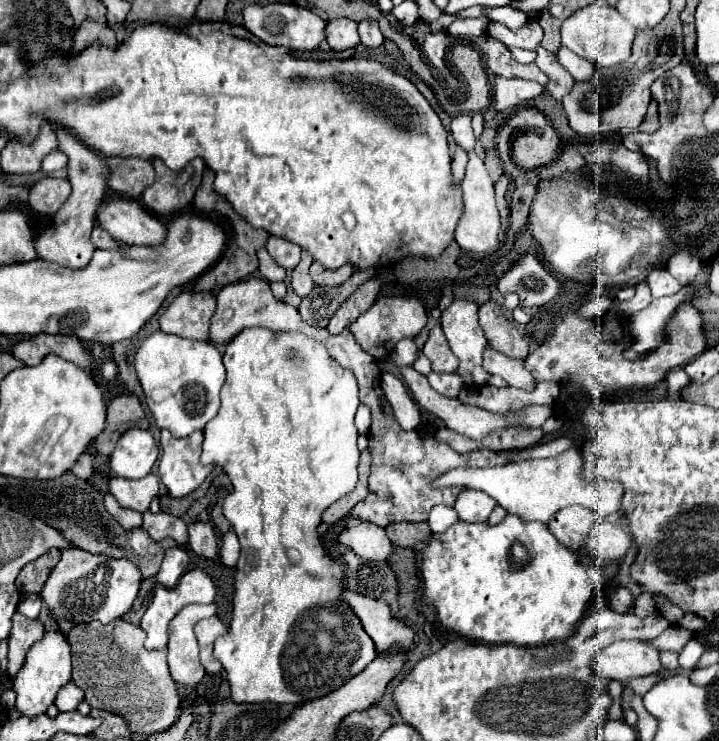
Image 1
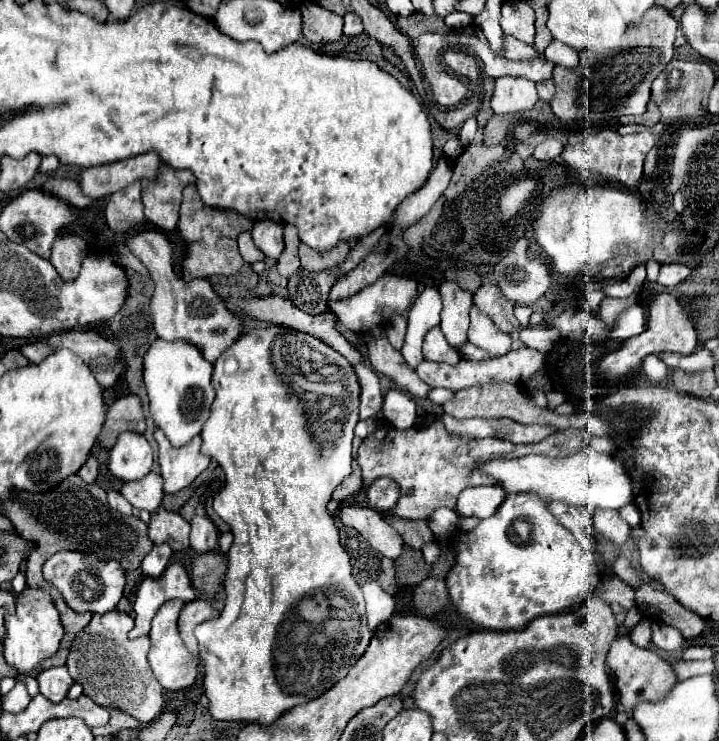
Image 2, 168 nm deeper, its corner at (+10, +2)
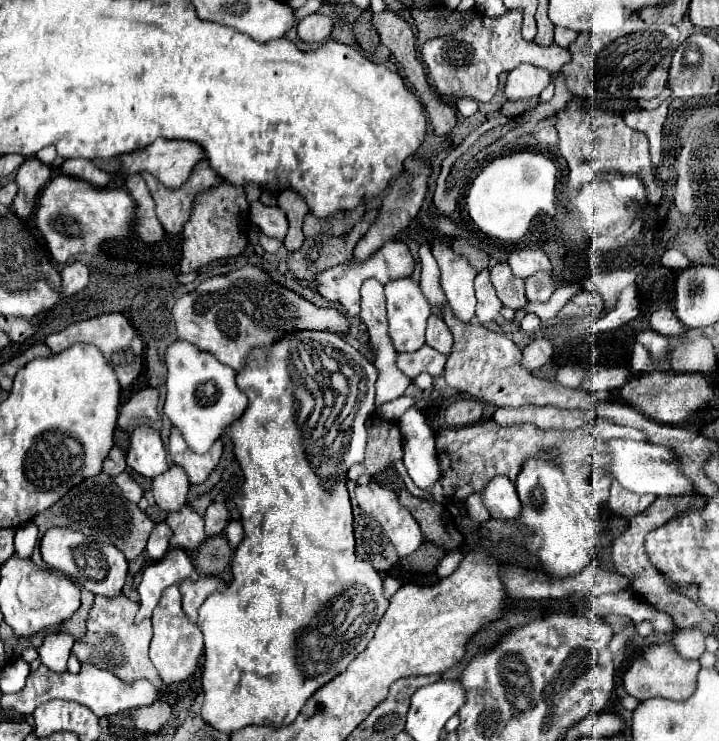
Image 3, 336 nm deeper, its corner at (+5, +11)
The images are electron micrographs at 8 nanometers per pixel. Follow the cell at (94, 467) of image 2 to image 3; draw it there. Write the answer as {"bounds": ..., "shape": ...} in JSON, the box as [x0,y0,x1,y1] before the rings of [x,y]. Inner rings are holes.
{"bounds":[102,447,126,477],"shape":[[[112,447],[108,457],[104,459],[102,465],[102,473],[106,473],[108,477],[116,477],[118,473],[122,473],[126,469],[126,461],[124,461],[124,453],[118,447]]]}

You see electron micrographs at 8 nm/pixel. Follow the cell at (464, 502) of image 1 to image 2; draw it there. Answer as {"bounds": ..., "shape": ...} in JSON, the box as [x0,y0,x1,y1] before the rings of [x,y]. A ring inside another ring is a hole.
{"bounds":[457,484,505,520],"shape":[[[497,484],[467,488],[459,494],[457,512],[461,516],[475,516],[483,520],[483,518],[493,516],[503,500],[505,500],[505,490],[501,490],[501,486]]]}

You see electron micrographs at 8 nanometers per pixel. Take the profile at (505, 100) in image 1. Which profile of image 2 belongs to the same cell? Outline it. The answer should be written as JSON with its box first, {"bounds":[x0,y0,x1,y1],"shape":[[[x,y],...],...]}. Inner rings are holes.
{"bounds":[491,76,539,114],"shape":[[[503,76],[495,80],[491,108],[495,110],[495,114],[515,114],[531,110],[537,100],[539,96],[533,82],[529,82],[527,78]]]}

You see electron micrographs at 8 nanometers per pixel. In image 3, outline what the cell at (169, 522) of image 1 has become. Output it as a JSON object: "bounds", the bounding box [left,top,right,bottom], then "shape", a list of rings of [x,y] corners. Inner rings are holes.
{"bounds":[166,505,206,549],"shape":[[[184,505],[180,511],[168,513],[166,523],[174,533],[170,539],[172,547],[196,549],[206,539],[202,517],[196,511],[192,511],[188,505]]]}

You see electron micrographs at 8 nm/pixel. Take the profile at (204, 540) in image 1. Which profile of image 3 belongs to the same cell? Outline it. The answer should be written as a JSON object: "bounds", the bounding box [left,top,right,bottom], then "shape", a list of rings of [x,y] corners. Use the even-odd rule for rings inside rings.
{"bounds":[204,503,228,537],"shape":[[[210,503],[210,507],[206,509],[206,515],[204,515],[204,529],[206,529],[206,535],[208,537],[214,537],[214,535],[222,535],[226,525],[228,525],[228,509],[224,503]]]}

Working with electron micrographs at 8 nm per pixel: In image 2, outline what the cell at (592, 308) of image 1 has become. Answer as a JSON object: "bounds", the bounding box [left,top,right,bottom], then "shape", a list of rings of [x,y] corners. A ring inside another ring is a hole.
{"bounds":[519,326,559,354],"shape":[[[535,326],[535,328],[521,328],[519,330],[519,340],[529,346],[529,348],[535,348],[537,352],[545,354],[551,350],[553,342],[559,340],[559,332],[549,326],[549,328],[541,328],[541,326]]]}

